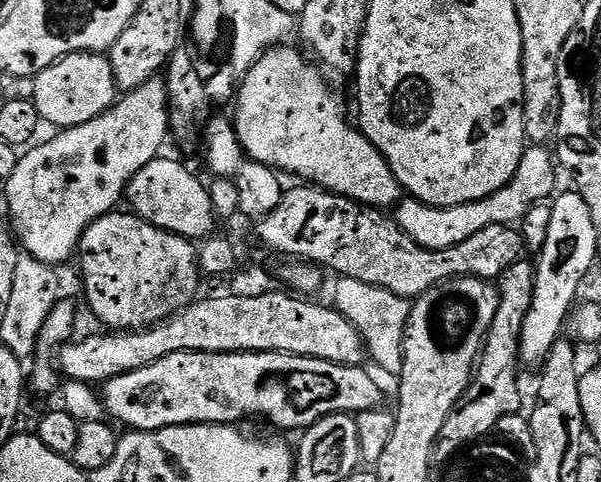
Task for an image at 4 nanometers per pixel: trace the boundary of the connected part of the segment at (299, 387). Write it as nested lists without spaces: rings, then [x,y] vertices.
[[[178,352],[177,354],[169,354],[149,366],[141,366],[141,370],[126,372],[106,381],[101,388],[101,397],[106,408],[106,415],[112,421],[120,420],[125,426],[124,429],[136,432],[156,432],[162,428],[179,428],[182,424],[226,424],[235,426],[240,423],[238,420],[247,420],[250,416],[260,416],[261,419],[268,420],[269,423],[276,424],[279,428],[306,430],[326,416],[368,412],[370,408],[380,407],[384,403],[383,392],[379,389],[378,382],[365,369],[366,367],[363,366],[334,364],[308,356],[290,356],[284,352]]]

